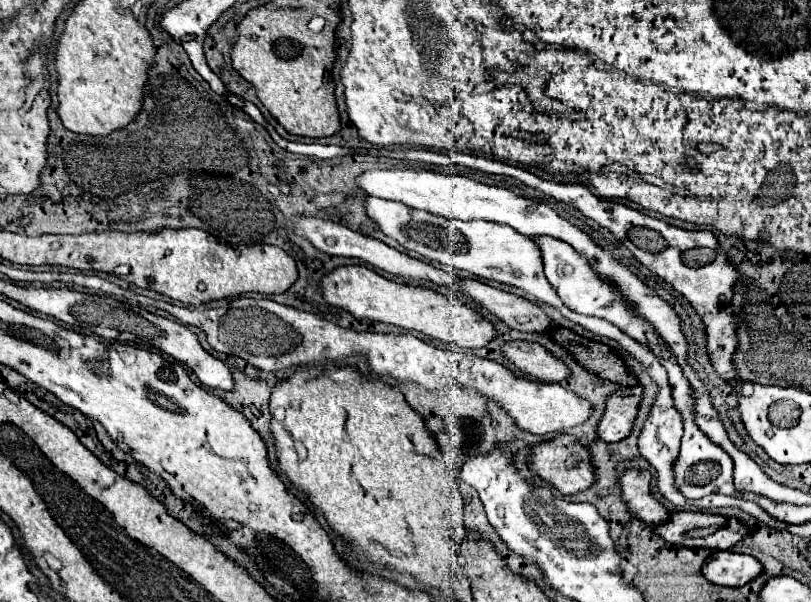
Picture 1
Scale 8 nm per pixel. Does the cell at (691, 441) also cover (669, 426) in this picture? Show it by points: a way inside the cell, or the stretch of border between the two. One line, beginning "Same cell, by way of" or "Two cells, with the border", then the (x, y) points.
Two cells, with the border (680, 410), (684, 432), (680, 441), (678, 456), (672, 463), (672, 471), (674, 476), (675, 488), (685, 498), (691, 500)

